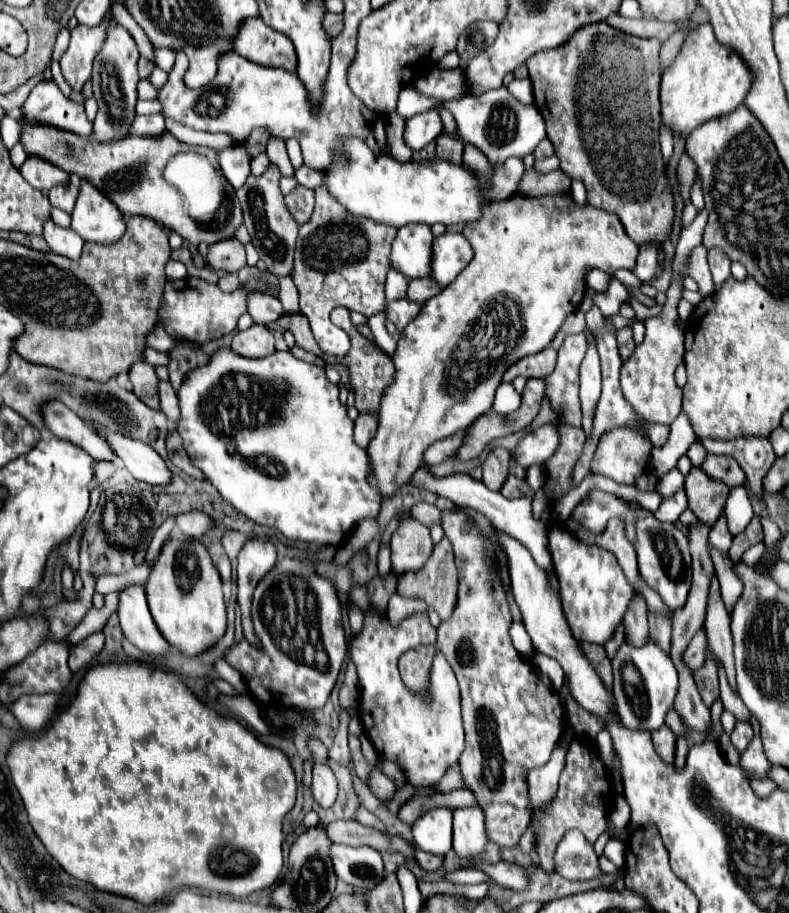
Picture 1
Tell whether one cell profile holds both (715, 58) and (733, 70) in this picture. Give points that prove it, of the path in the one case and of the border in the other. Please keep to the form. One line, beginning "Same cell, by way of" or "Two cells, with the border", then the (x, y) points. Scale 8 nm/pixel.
Same cell, by way of (724, 65)

